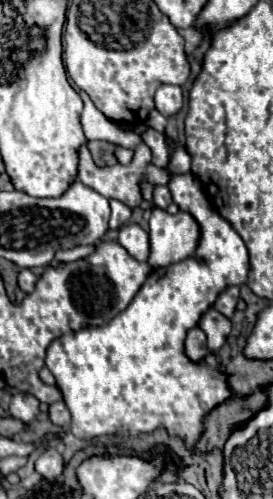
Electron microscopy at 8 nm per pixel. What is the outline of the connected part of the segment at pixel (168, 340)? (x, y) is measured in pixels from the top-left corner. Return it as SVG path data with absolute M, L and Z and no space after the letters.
M192 172L184 176L172 176L168 188L180 210L188 210L200 224L202 238L196 250L196 256L200 260L188 258L166 268L152 270L148 280L124 312L116 314L104 326L92 326L82 328L80 332L64 334L62 338L54 340L46 352L46 366L54 374L56 386L60 388L64 402L72 414L72 434L82 440L90 440L98 434L152 432L154 428L164 426L170 434L186 438L186 444L190 446L202 434L204 416L230 396L226 376L218 372L216 358L208 354L204 364L188 360L184 354L184 338L186 332L194 328L200 322L202 314L216 302L220 290L232 284L246 284L250 270L248 250L232 224L228 224L228 220L224 220L206 200L206 194Z

